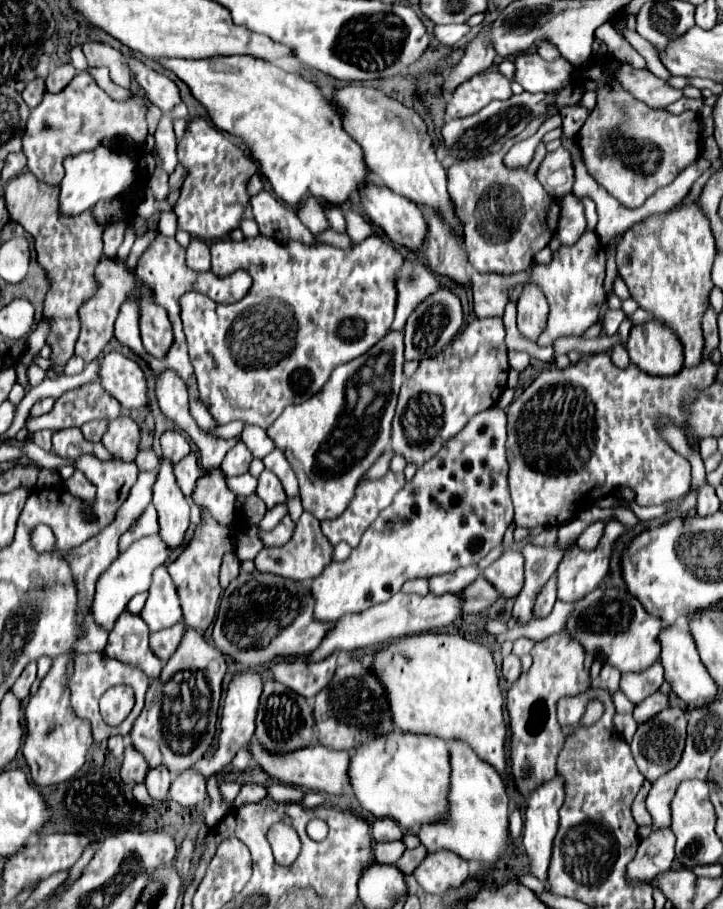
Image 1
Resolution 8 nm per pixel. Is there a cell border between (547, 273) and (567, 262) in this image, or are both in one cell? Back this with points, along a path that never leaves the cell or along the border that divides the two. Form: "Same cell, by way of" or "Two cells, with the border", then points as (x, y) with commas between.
Same cell, by way of (563, 274)

